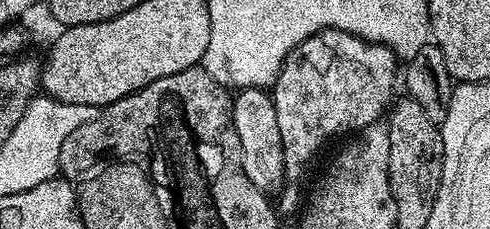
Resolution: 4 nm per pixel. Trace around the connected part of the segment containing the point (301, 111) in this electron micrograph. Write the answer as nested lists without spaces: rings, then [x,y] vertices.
[[[338,28],[318,32],[290,51],[272,85],[276,122],[280,122],[280,138],[284,146],[287,181],[298,180],[305,174],[306,167],[313,162],[314,155],[321,150],[325,140],[330,140],[349,128],[362,130],[375,123],[376,114],[385,106],[386,99],[390,96],[390,87],[394,84],[394,55],[391,49],[382,44],[369,44],[367,40],[361,40]]]

